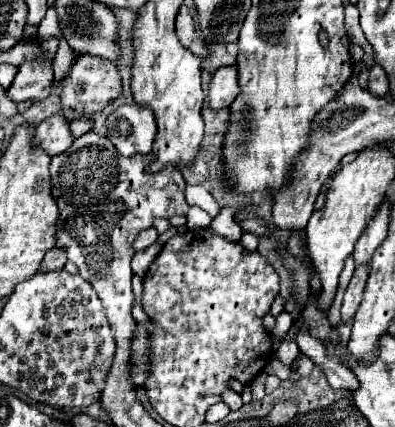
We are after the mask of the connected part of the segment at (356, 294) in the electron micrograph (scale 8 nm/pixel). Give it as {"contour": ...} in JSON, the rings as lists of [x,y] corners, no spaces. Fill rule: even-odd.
{"contour":[[[359,266],[345,290],[345,298],[343,298],[343,306],[341,306],[341,322],[343,324],[351,324],[357,308],[361,306],[361,296],[365,290],[365,282],[369,276],[369,266]]]}

